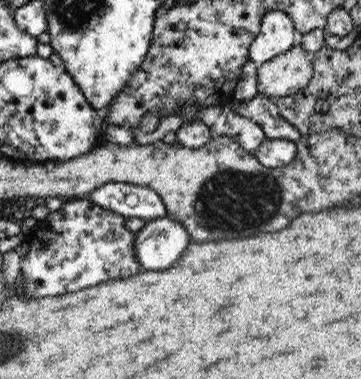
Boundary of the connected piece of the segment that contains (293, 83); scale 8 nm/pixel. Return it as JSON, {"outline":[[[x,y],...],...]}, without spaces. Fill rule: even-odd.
{"outline":[[[297,44],[275,59],[258,65],[258,94],[281,101],[305,88],[314,75],[311,56],[303,49],[303,44]]]}

